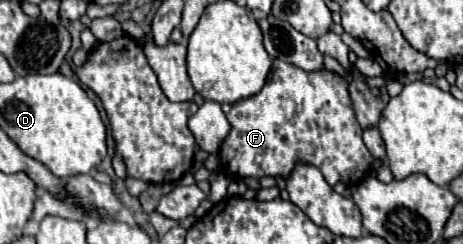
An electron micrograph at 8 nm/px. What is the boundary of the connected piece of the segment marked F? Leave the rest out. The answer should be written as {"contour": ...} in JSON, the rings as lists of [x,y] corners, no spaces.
{"contour":[[[276,59],[262,91],[254,97],[234,103],[228,113],[228,121],[232,125],[232,131],[220,147],[220,163],[230,177],[262,179],[270,175],[282,177],[286,181],[294,173],[294,167],[298,163],[304,163],[318,167],[324,179],[330,185],[336,185],[340,181],[356,183],[362,175],[368,173],[374,163],[374,157],[362,141],[362,127],[356,123],[352,99],[348,93],[348,81],[328,69],[304,71],[300,67],[292,67],[290,63]]]}

